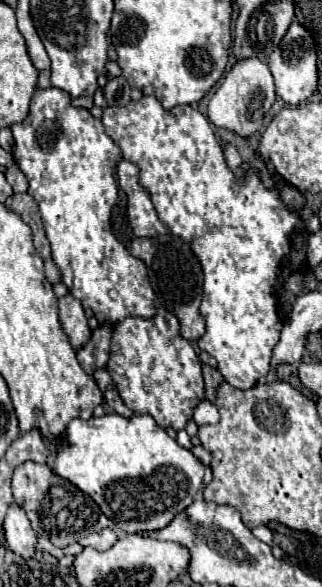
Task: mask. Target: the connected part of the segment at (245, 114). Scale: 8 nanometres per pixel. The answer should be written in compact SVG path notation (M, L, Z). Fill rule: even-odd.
M249 57L241 63L235 63L233 69L225 75L223 83L209 101L207 117L211 119L213 125L225 127L247 139L261 129L263 117L269 113L273 103L275 103L275 85L269 67L257 57Z

